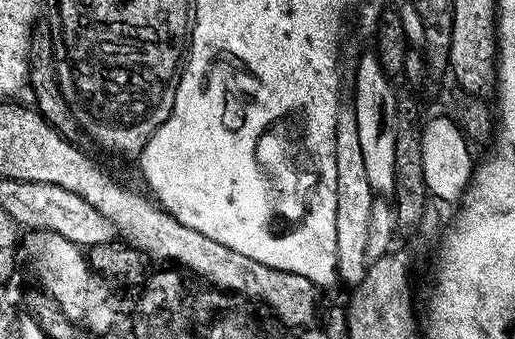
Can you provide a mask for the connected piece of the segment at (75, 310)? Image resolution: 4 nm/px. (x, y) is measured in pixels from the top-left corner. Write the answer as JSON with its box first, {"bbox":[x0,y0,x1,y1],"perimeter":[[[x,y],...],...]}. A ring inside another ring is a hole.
{"bbox":[29,230,103,323],"perimeter":[[[47,230],[34,232],[31,237],[29,247],[36,253],[35,265],[40,270],[39,279],[44,289],[52,296],[50,298],[54,304],[59,305],[73,323],[92,318],[103,296],[100,289],[93,285],[95,276],[90,270],[90,260],[82,246],[71,243],[63,235]]]}

